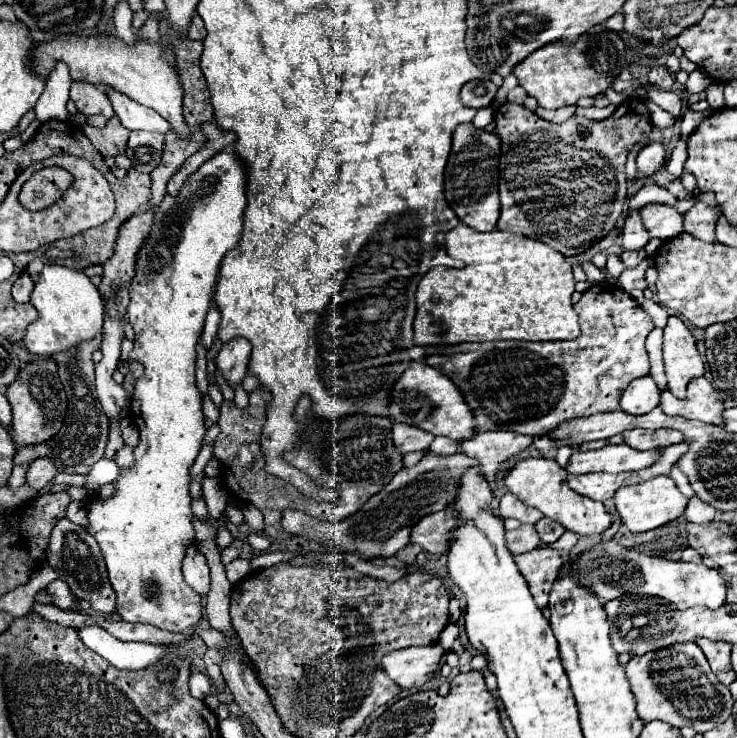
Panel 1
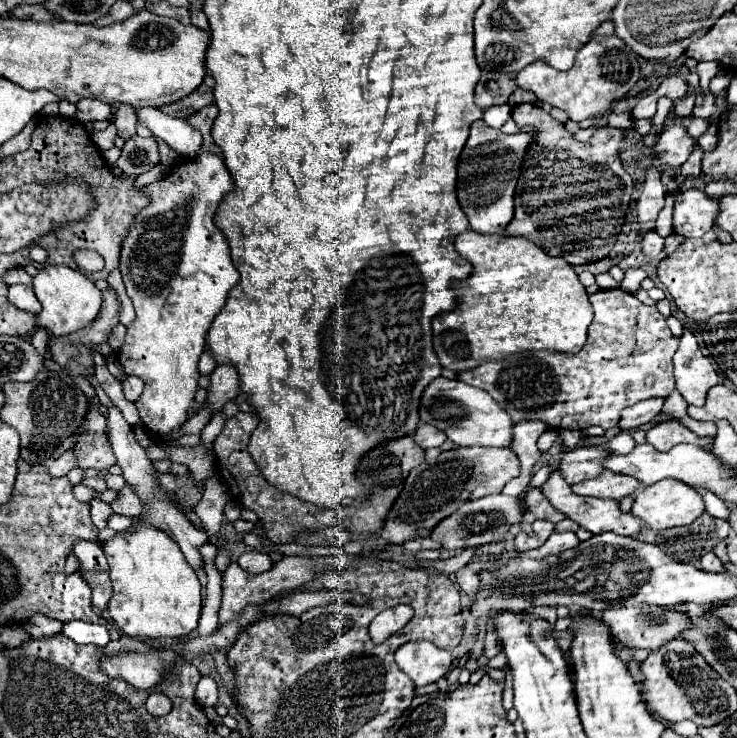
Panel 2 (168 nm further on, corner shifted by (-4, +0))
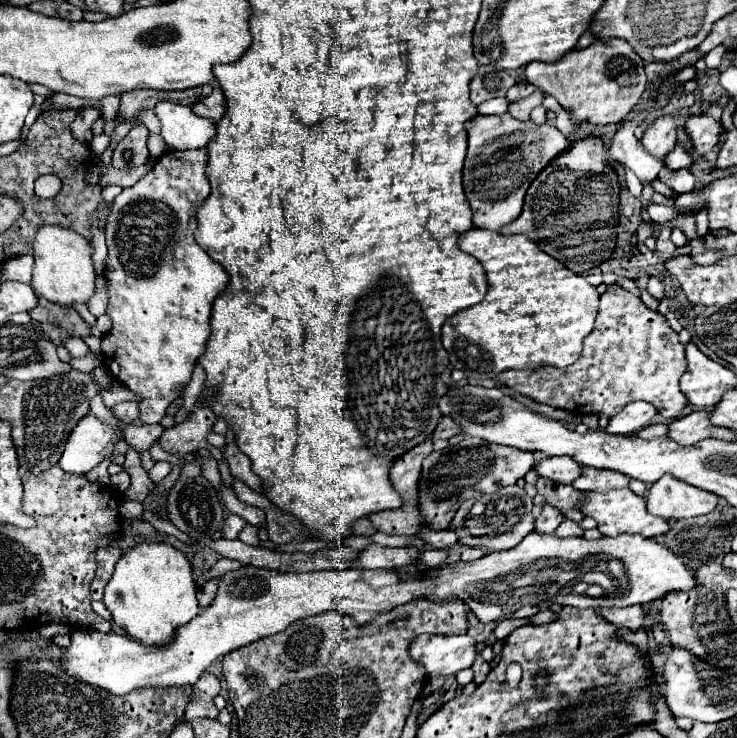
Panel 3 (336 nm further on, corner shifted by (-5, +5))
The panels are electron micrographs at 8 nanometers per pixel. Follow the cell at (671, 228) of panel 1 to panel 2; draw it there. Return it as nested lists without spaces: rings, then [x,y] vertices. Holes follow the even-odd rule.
[[[688,189],[678,193],[674,205],[674,231],[684,237],[706,235],[720,213],[720,201],[708,197],[704,191]]]

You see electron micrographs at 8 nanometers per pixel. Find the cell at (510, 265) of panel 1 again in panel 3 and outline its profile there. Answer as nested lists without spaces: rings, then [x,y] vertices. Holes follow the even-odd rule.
[[[475,226],[463,232],[457,244],[463,252],[475,256],[481,262],[481,266],[485,268],[489,288],[483,302],[465,308],[459,314],[453,314],[441,328],[441,340],[445,350],[449,352],[449,362],[453,368],[463,370],[467,378],[487,380],[495,378],[495,374],[507,368],[525,370],[543,364],[565,368],[581,356],[583,338],[593,330],[599,306],[599,294],[595,286],[591,286],[585,280],[585,276],[571,272],[559,260],[539,250],[531,240],[519,242],[515,236],[503,236]]]

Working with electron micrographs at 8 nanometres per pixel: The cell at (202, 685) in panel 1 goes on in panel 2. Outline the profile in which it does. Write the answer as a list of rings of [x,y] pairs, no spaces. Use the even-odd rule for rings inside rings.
[[[200,677],[196,687],[196,701],[202,707],[214,707],[218,701],[218,685],[212,677]]]

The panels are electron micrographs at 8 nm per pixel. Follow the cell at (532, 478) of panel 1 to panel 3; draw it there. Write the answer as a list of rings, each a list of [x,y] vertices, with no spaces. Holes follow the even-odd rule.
[[[629,488],[623,490],[611,490],[607,494],[593,494],[593,492],[583,492],[583,498],[579,500],[579,510],[585,516],[591,516],[597,522],[597,528],[605,536],[617,536],[617,534],[641,534],[647,538],[653,538],[657,534],[667,532],[671,526],[665,518],[653,516],[645,508],[645,498],[633,494]]]

